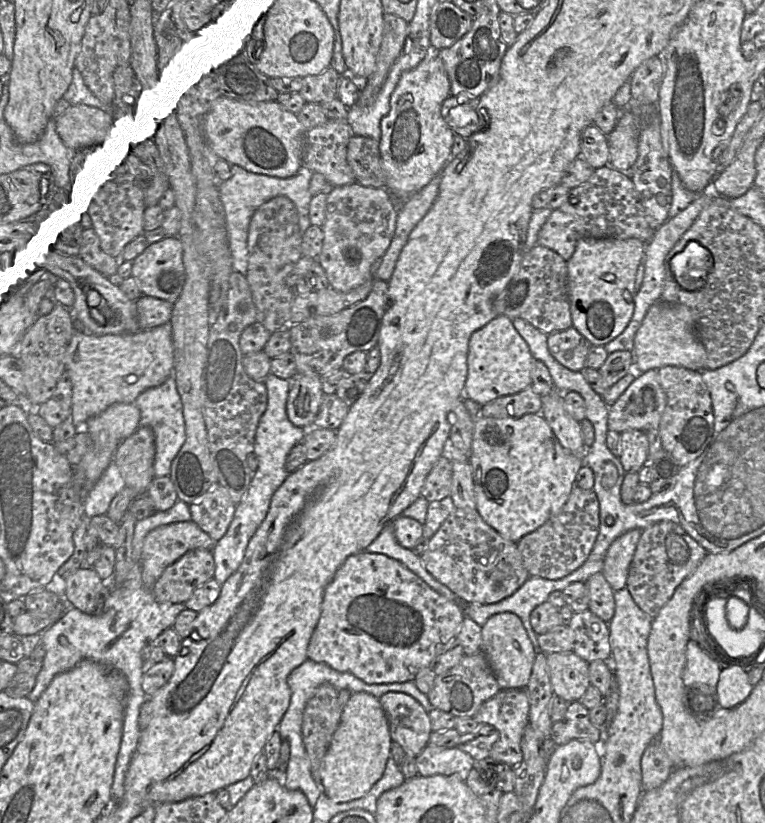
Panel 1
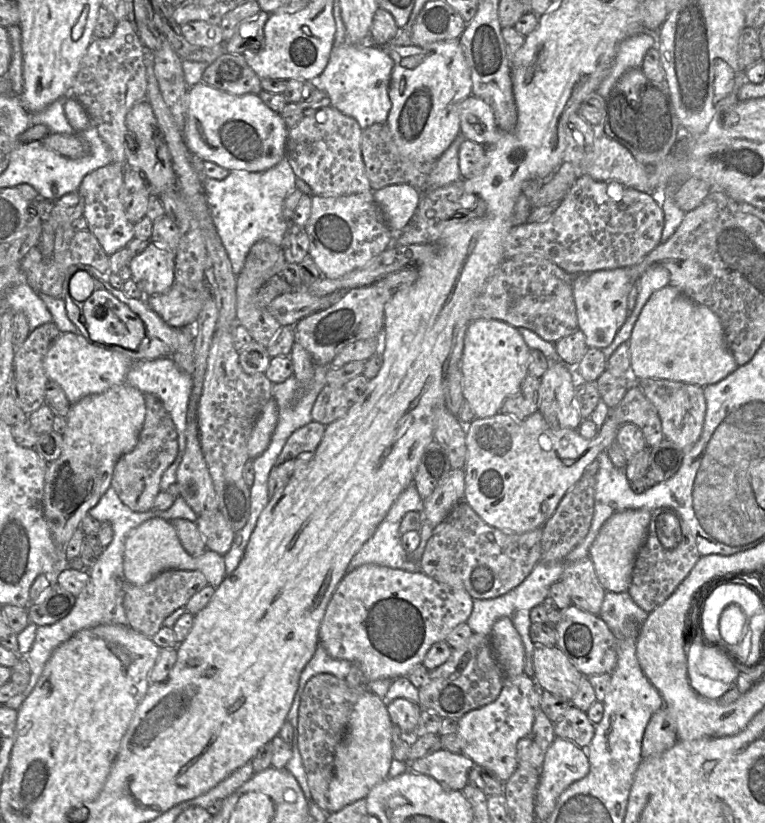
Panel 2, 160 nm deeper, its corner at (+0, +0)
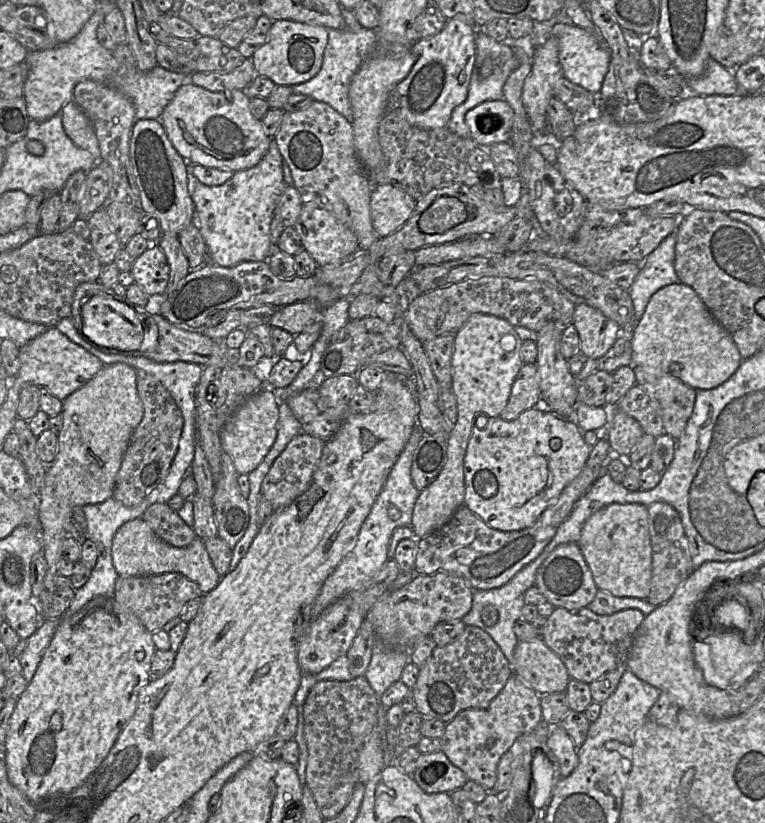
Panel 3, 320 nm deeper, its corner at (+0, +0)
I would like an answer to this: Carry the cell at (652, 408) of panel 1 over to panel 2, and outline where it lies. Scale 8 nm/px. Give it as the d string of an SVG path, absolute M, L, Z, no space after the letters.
M539 410L524 420L499 412L490 417L475 418L465 426L467 462L464 500L488 525L505 533L522 534L546 524L568 490L582 478L586 467L616 442L621 425L608 417L601 431L593 439L586 439L578 430L553 428Z

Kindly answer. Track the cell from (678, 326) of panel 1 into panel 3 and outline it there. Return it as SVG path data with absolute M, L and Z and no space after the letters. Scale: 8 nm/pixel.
M673 283L654 293L631 341L631 366L650 368L680 379L695 390L713 389L727 381L743 359L730 333L714 318L695 290L683 283Z

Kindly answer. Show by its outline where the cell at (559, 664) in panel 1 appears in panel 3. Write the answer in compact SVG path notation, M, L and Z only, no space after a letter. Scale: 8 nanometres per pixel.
M541 637L518 642L512 669L539 695L565 692L571 680L560 657Z

